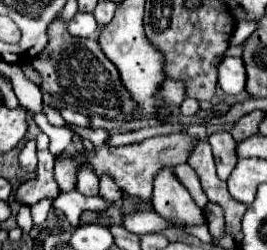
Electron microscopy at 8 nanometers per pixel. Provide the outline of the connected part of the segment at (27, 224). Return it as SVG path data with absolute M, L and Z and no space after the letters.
M22 205L22 207L20 207L16 221L18 221L18 225L20 225L26 233L32 229L34 223L32 223L32 215L30 215L30 207L28 207L28 205Z

